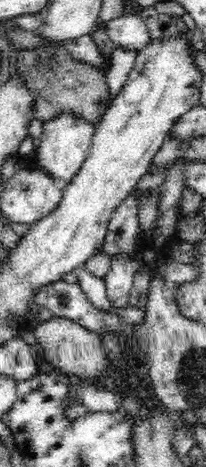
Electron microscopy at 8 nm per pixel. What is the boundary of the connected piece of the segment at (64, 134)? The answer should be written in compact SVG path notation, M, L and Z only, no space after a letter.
M70 114L58 116L43 124L40 144L35 148L34 156L43 170L61 186L70 184L87 159L92 144L95 125Z

